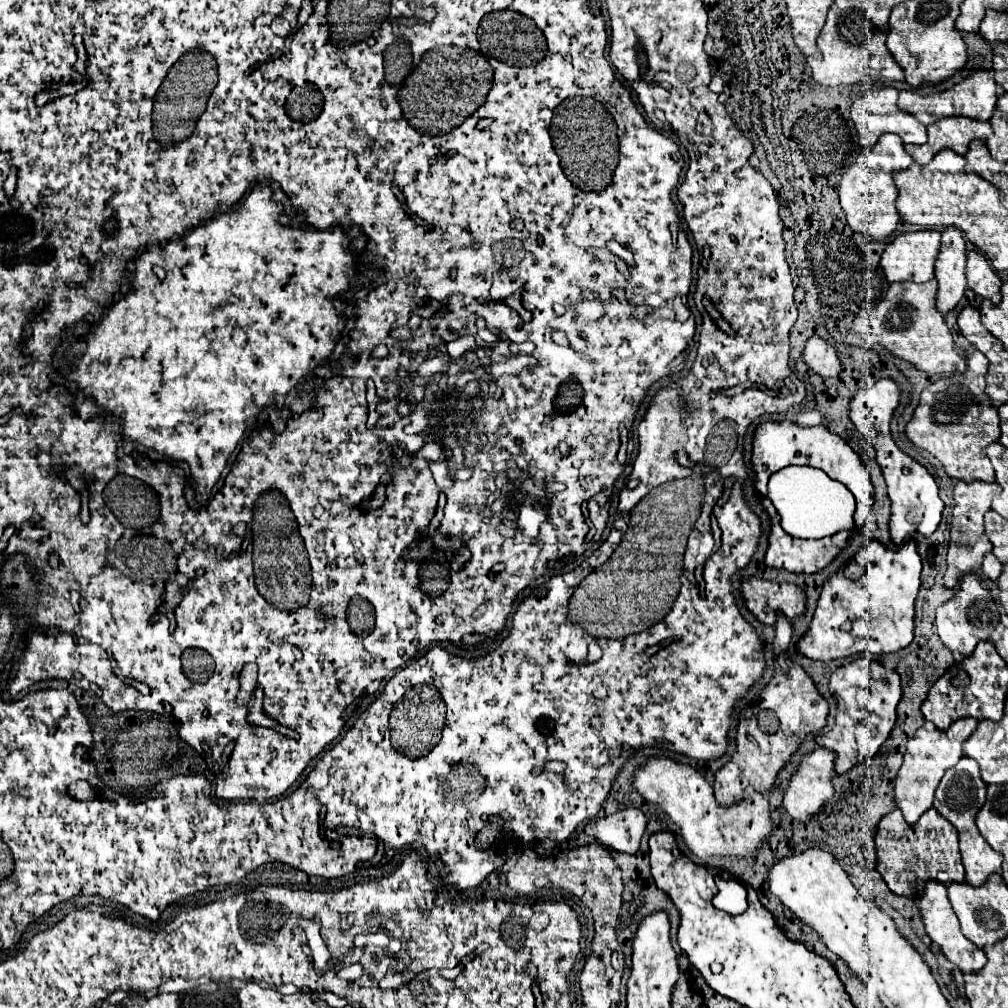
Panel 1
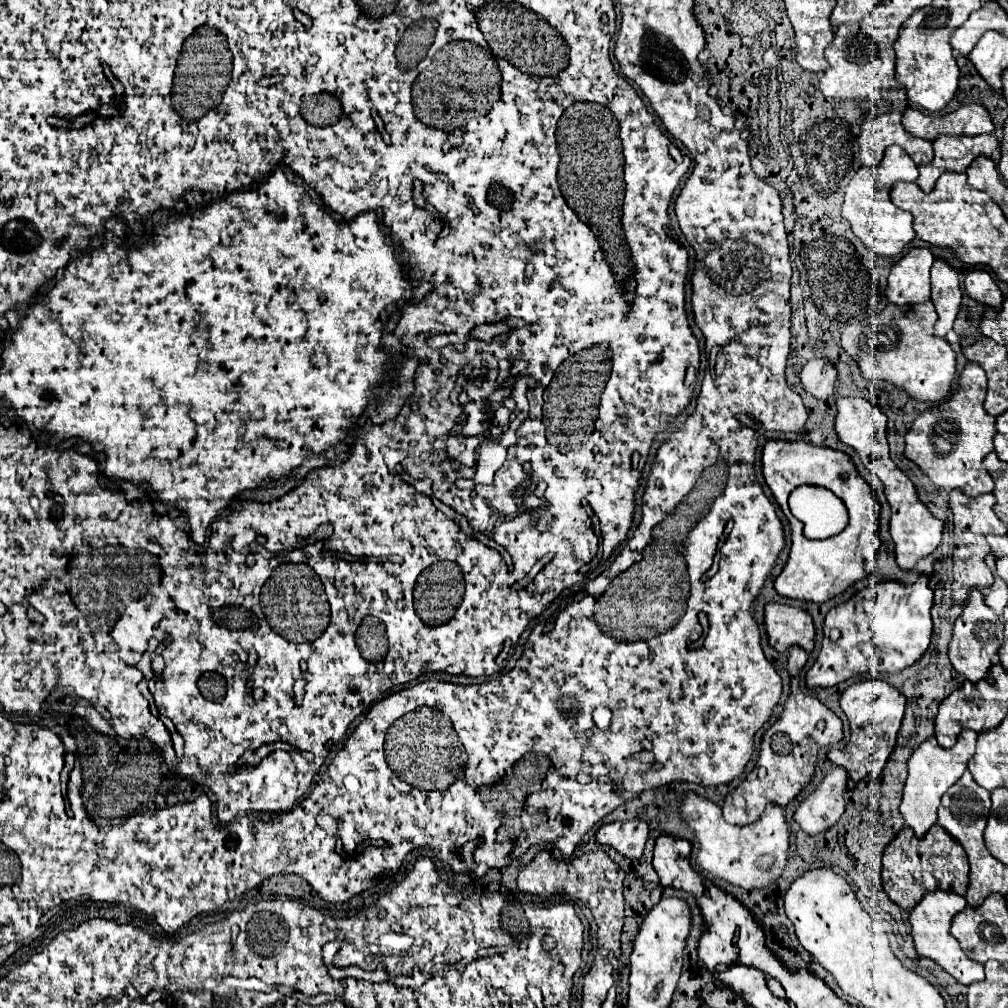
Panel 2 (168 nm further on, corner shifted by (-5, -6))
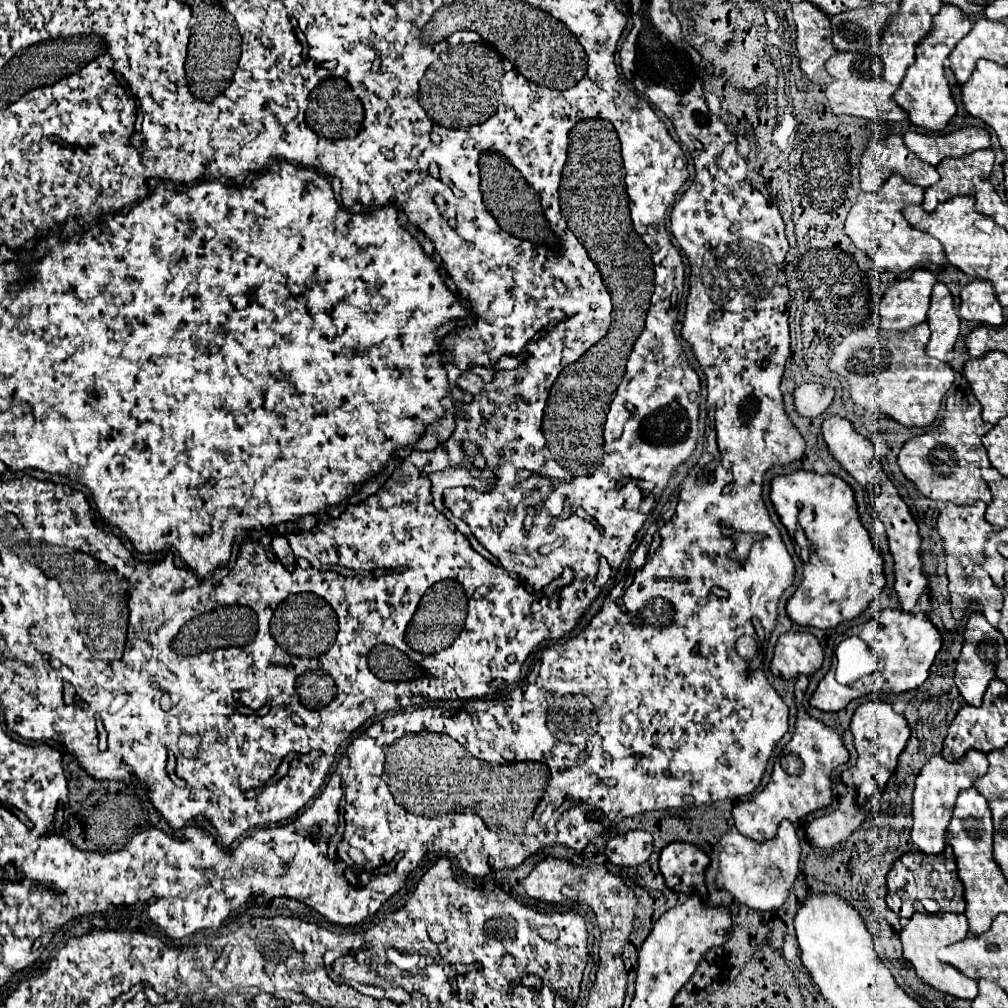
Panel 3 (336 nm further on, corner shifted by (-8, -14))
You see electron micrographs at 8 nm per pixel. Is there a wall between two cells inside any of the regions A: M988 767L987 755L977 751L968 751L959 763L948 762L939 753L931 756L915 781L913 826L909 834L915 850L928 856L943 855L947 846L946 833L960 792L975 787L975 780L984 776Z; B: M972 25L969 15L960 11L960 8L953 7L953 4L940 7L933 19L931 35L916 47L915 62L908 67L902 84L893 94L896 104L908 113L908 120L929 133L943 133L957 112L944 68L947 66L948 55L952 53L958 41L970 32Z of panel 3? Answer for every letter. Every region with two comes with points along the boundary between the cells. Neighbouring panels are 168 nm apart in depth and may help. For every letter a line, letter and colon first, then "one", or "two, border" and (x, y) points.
A: one
B: one

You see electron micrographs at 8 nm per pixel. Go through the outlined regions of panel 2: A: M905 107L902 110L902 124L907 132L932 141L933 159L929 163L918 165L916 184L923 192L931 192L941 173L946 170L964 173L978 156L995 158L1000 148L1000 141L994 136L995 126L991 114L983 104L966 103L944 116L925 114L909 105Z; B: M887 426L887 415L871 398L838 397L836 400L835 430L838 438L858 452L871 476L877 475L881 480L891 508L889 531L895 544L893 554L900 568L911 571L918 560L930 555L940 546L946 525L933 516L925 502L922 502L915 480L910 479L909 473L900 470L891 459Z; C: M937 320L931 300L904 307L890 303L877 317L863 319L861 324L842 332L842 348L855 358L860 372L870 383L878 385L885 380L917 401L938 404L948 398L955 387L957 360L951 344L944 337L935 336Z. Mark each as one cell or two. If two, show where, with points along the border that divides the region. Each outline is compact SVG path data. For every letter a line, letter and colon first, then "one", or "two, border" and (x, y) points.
A: two, border (993, 133), (985, 132), (974, 135), (939, 134), (932, 141)
B: one
C: one

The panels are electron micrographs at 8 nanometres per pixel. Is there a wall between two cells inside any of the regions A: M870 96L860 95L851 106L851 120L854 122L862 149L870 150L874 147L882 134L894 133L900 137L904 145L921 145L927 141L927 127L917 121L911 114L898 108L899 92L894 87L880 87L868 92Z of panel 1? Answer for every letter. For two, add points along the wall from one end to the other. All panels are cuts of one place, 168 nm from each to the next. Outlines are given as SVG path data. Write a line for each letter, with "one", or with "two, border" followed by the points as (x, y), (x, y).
A: one

